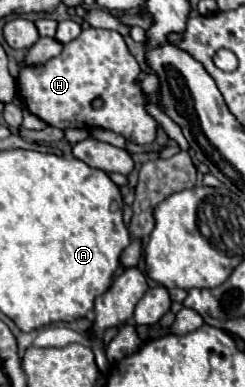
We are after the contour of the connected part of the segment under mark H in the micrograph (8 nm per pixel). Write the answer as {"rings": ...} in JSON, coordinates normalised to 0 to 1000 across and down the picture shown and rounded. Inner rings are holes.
{"rings":[[[347,75],[314,101],[282,106],[241,147],[167,168],[86,173],[69,199],[69,245],[102,276],[176,307],[192,323],[282,328],[412,328],[502,349],[559,375],[624,370],[641,354],[641,313],[600,292],[616,251],[584,240],[559,209],[567,163],[527,137],[502,96],[478,80]],[[412,251],[429,271],[380,282],[371,261]]]}

